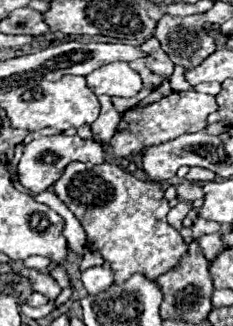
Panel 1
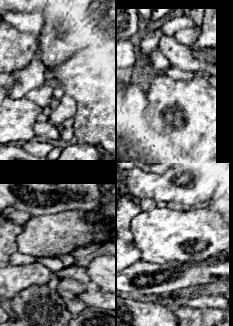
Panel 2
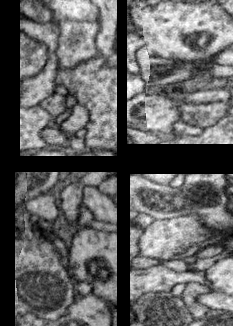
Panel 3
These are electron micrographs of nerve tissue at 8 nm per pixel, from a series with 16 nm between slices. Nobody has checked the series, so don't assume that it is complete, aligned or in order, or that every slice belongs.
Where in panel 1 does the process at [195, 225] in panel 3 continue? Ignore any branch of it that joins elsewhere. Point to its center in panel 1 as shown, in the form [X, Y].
[179, 112]

